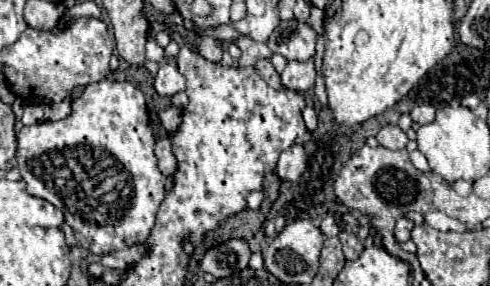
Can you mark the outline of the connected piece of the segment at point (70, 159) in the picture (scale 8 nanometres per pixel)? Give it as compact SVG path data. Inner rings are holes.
M98 81L72 103L72 113L62 121L44 121L32 127L22 127L18 133L18 169L26 181L26 191L34 197L50 201L64 213L66 223L74 229L80 247L104 255L144 243L154 227L158 207L164 199L166 177L156 167L154 135L148 125L146 97L132 83ZM100 173L114 177L100 179Z

